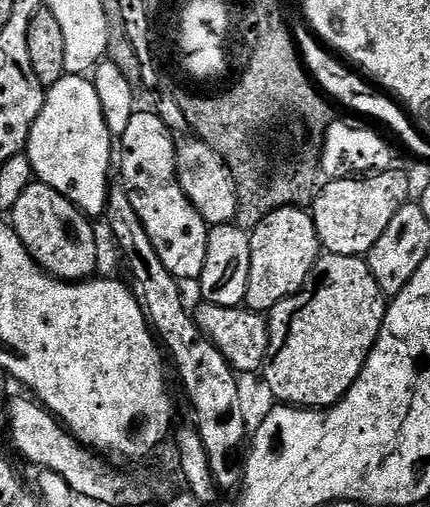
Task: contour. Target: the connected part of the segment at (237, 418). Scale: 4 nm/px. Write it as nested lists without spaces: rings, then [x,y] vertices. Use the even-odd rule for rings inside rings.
[[[122,184],[108,187],[107,218],[108,230],[124,257],[125,268],[128,269],[127,281],[132,295],[143,308],[148,325],[162,343],[170,362],[172,357],[172,362],[180,373],[180,382],[184,385],[185,396],[188,397],[188,410],[192,413],[190,424],[197,430],[202,444],[205,445],[213,480],[221,491],[239,491],[244,480],[242,451],[250,434],[250,426],[248,430],[244,423],[244,402],[240,399],[240,386],[236,383],[238,375],[224,359],[220,349],[198,329],[190,310],[184,307],[181,283],[162,264],[162,260],[158,260],[158,252],[154,252],[154,244],[150,244],[150,236],[146,236],[146,228],[142,228],[142,220],[138,220],[138,212],[134,212],[134,204],[130,204],[128,190]]]

